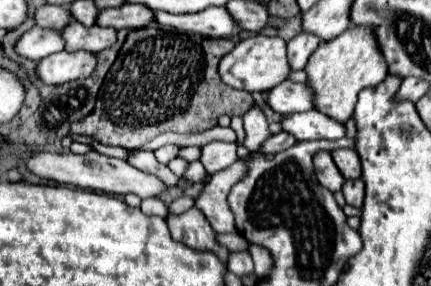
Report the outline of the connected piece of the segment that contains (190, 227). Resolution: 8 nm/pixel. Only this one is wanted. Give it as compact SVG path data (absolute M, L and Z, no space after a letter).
M188 209L184 213L170 213L166 221L176 241L182 241L190 245L192 249L212 249L214 253L218 253L222 261L226 261L228 249L216 243L214 231L208 225L208 219L204 217L204 213L200 213L200 209Z

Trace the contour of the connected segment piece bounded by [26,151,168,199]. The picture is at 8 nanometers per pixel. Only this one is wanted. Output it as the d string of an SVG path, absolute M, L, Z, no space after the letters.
M38 153L34 155L26 167L36 173L38 177L44 179L52 179L56 183L66 183L66 185L76 185L82 189L98 189L104 193L114 193L114 195L128 195L134 193L140 199L148 199L148 197L158 197L164 191L168 191L168 187L156 179L150 173L144 173L136 167L132 167L130 163L122 161L122 159L114 159L114 157L106 157L102 153L86 153L86 155L74 155L74 153Z

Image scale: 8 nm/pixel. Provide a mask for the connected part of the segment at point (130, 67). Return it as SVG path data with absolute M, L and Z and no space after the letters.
M140 27L132 29L126 37L124 47L120 49L114 65L110 67L104 85L100 87L98 101L94 111L72 123L70 131L74 135L86 135L102 145L116 145L124 149L138 149L144 143L152 141L160 133L174 131L174 133L200 133L212 129L220 115L244 115L250 105L254 103L248 91L232 89L224 85L218 75L218 63L224 55L234 49L232 39L208 39L196 33L178 33L178 31L164 31L160 27Z

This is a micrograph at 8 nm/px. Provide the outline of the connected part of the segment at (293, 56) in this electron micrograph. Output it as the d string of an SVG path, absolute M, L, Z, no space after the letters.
M298 33L288 41L288 61L292 69L304 69L308 57L318 47L320 37L312 37L312 33Z

